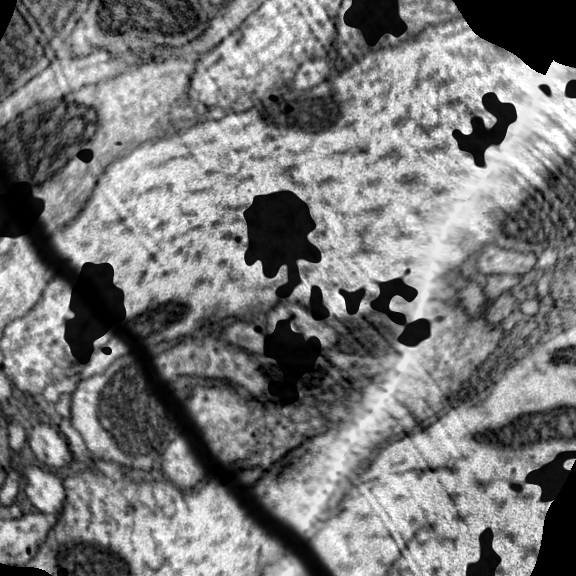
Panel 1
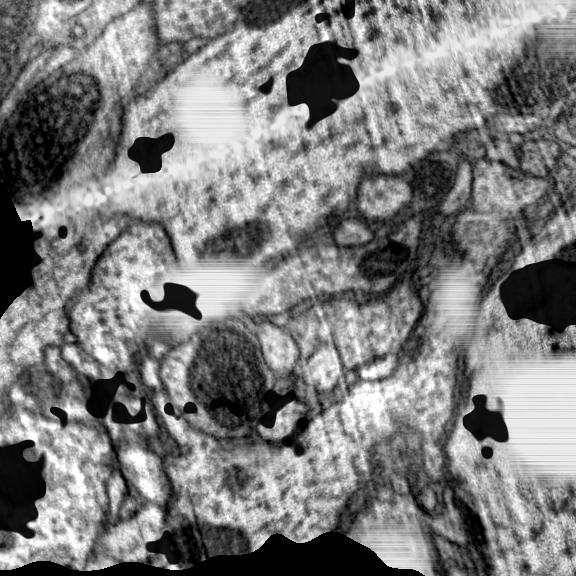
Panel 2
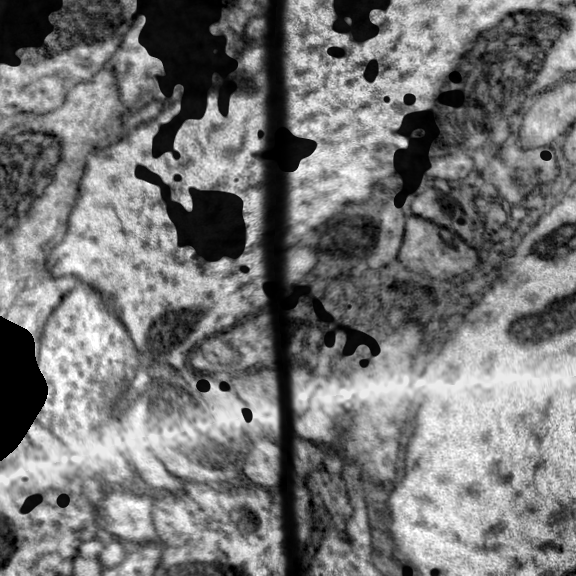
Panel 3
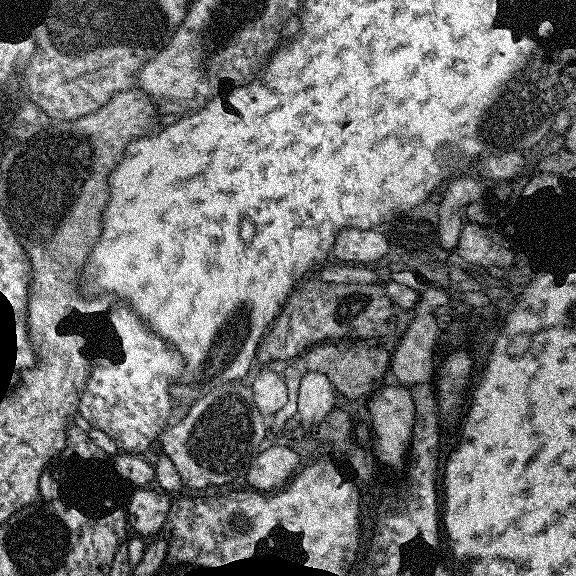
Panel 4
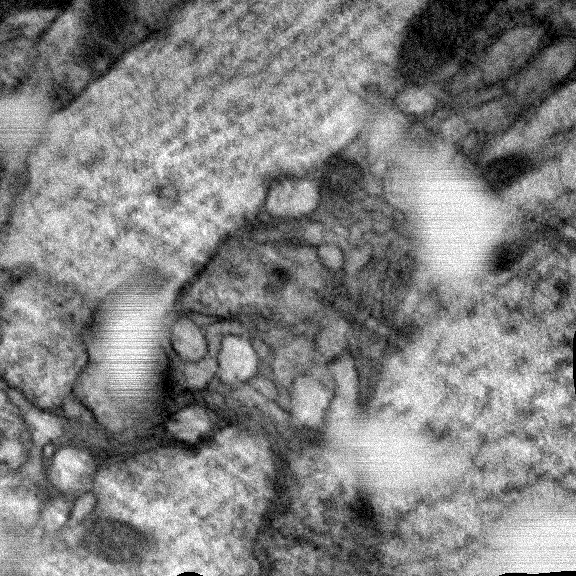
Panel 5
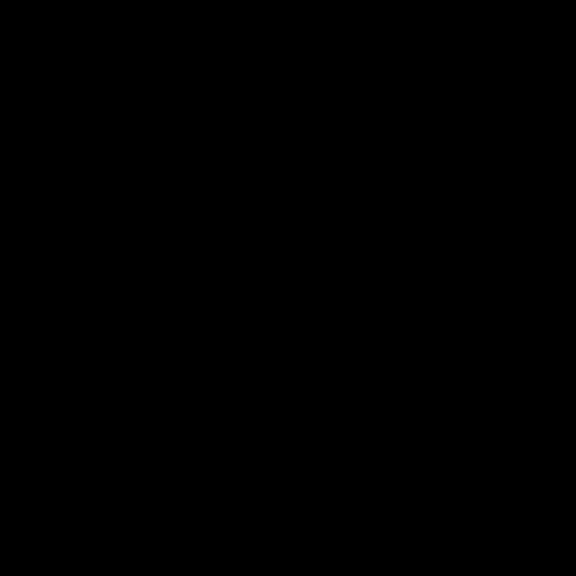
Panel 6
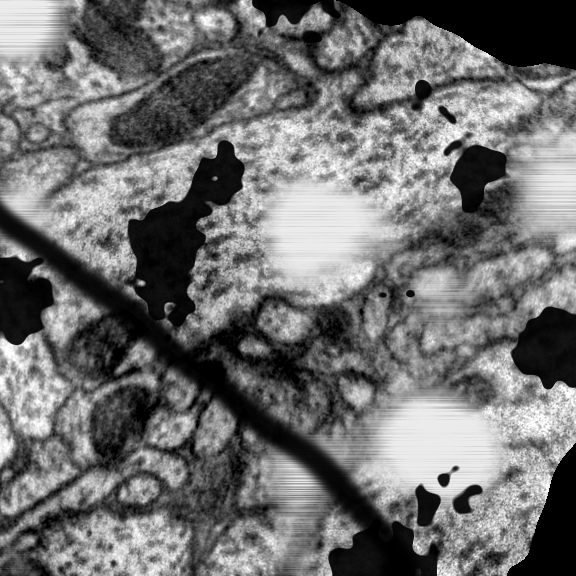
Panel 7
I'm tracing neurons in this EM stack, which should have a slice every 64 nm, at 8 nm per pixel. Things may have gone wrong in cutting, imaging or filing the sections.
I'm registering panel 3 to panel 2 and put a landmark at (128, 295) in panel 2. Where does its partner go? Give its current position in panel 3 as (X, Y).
(87, 360)

